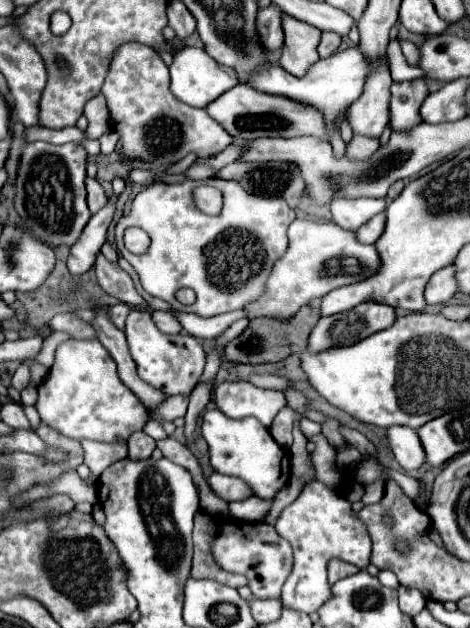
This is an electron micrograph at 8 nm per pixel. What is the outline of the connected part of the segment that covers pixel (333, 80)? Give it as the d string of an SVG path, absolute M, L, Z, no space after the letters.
M353 46L335 52L325 60L319 60L319 64L315 64L315 68L311 68L311 72L307 72L307 76L303 78L295 78L289 72L283 72L279 64L269 64L267 68L263 68L263 72L259 72L259 76L255 76L255 80L251 80L251 86L255 86L261 92L283 94L291 96L293 100L303 100L305 104L315 104L315 108L319 108L323 116L327 116L327 122L331 124L331 120L335 120L339 112L347 110L353 104L353 100L357 100L363 94L365 80L375 68L377 62L371 62L361 52L359 46Z

